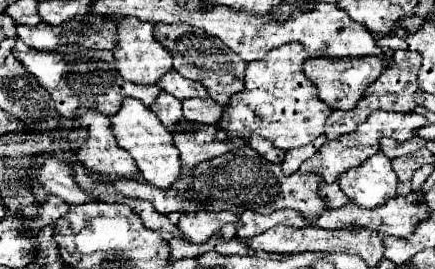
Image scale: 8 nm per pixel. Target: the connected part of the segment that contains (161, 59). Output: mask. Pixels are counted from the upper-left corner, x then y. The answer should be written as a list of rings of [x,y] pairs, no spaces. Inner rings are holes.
[[[133,16],[117,18],[117,22],[119,22],[117,44],[113,48],[117,70],[129,82],[155,84],[165,72],[169,72],[173,68],[173,58],[169,56],[169,52],[165,52],[165,48],[161,48],[161,44],[157,44],[157,40],[153,36],[153,24],[151,22],[141,22]]]

